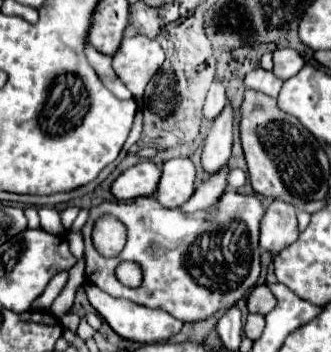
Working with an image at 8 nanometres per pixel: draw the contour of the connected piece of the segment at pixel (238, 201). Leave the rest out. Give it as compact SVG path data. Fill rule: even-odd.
M232 190L224 192L218 206L212 212L194 212L186 214L180 208L168 210L156 198L136 198L132 202L102 202L94 208L90 208L88 222L82 228L84 236L84 256L86 256L86 278L88 282L96 284L104 292L116 296L116 298L128 298L136 304L142 304L146 308L158 308L166 310L168 314L176 316L182 322L200 322L210 316L214 316L220 310L228 310L232 304L236 304L240 298L244 298L258 282L260 276L260 250L258 250L258 234L260 234L260 220L264 216L264 206L260 204L258 196L244 196L236 194ZM102 214L114 214L118 216L126 228L128 228L128 242L124 246L124 252L120 252L116 258L104 258L100 256L92 246L92 226L98 216ZM124 260L132 260L142 268L142 284L138 288L122 286L116 278L116 266Z

